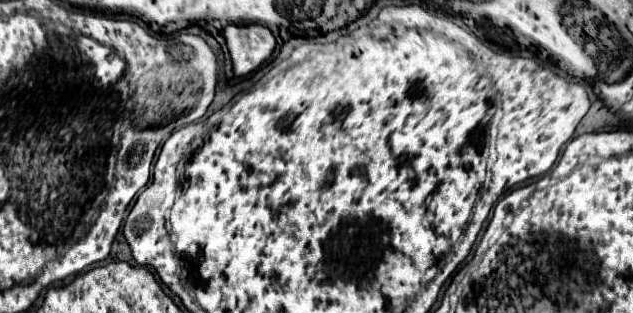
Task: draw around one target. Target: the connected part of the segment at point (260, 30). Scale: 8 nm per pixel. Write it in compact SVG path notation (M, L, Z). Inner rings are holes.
M229 24L223 30L233 72L237 77L245 77L255 72L273 54L277 42L269 28L265 26L235 26Z

